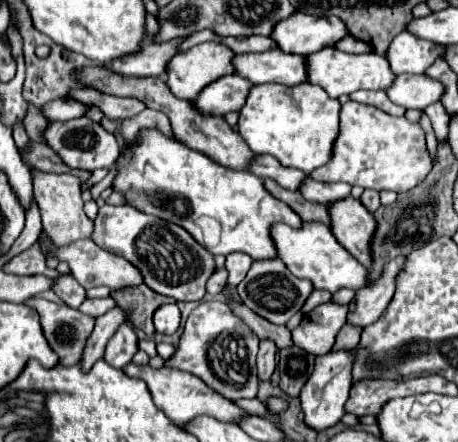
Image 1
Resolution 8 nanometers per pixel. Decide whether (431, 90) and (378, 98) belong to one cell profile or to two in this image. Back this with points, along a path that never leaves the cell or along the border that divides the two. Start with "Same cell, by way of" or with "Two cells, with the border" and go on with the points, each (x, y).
Two cells, with the border (385, 91), (385, 93), (388, 95), (388, 98), (390, 98), (390, 100), (394, 102), (394, 104), (403, 106), (407, 109)

